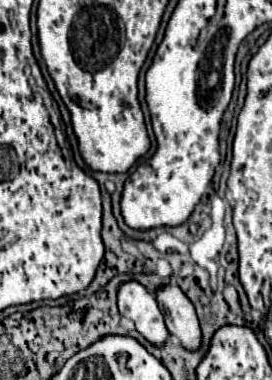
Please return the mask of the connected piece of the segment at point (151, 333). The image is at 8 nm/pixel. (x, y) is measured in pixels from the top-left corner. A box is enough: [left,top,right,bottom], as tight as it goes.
[118,281,170,345]

